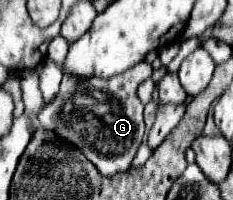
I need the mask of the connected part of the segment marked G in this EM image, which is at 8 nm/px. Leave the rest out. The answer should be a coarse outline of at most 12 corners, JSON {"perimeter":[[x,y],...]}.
{"perimeter":[[145,61],[107,81],[65,75],[43,129],[89,151],[131,167],[145,134]]}

